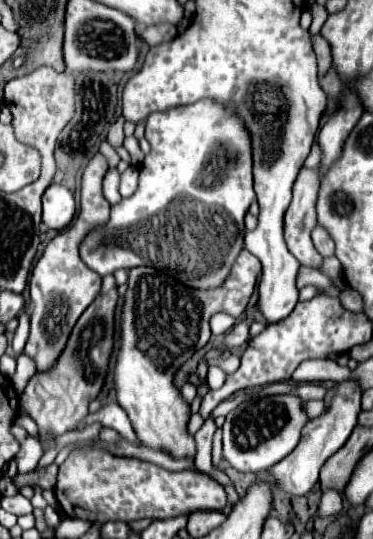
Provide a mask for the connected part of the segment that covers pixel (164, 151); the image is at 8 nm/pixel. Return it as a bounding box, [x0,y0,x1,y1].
[80,101,256,287]

